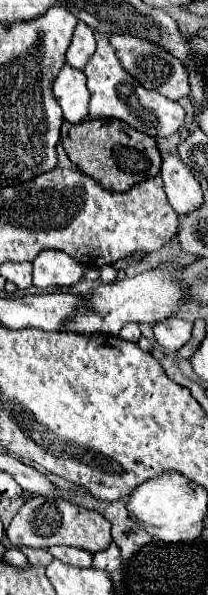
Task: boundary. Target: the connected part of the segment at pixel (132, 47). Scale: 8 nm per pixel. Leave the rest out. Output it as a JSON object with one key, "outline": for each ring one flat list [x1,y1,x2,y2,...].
{"outline":[[110,35,110,45,116,49,120,65,124,65,124,71,132,73,132,77,136,77,136,81,140,81,140,85,144,85,146,89,160,91,170,101,178,101,190,95,190,83,184,65,176,57,172,57,166,49,132,35]]}

